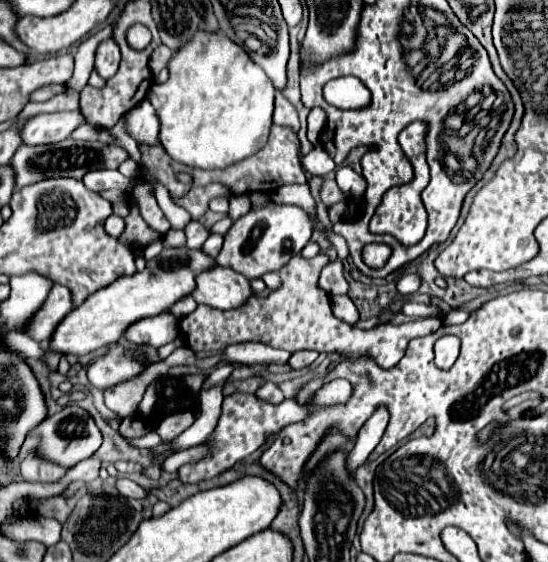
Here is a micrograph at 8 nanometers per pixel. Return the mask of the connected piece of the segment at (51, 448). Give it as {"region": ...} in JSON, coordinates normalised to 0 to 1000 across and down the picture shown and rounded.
{"region":[[[122,721],[122,724],[115,724],[115,731],[108,731],[100,738],[89,738],[75,756],[68,756],[49,774],[49,785],[42,792],[42,813],[53,802],[68,799],[71,810],[78,810],[82,817],[126,835],[126,831],[141,827],[144,820],[166,813],[184,795],[184,785],[188,785],[184,767],[177,763],[166,738],[159,731],[151,731],[148,724],[141,724],[141,721]]]}

